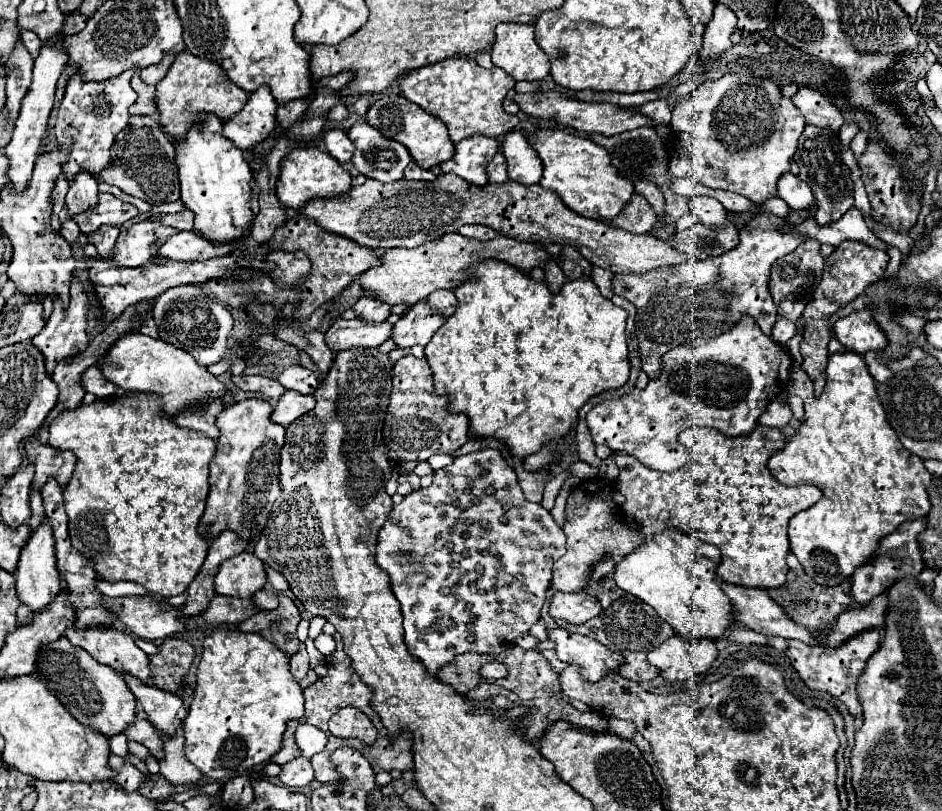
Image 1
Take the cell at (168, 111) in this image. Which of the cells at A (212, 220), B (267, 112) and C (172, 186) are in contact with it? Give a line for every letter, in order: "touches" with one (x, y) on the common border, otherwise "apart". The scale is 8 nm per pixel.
A: touches (187, 134)
B: touches (238, 112)
C: touches (163, 131)

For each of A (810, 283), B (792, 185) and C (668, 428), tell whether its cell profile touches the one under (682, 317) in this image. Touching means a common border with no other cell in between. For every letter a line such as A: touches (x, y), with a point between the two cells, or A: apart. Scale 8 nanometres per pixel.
A: touches (770, 272)
B: touches (802, 208)
C: touches (712, 337)

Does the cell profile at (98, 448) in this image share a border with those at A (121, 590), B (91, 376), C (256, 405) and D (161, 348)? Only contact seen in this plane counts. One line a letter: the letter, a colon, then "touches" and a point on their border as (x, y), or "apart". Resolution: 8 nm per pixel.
A: touches (129, 581)
B: touches (109, 398)
C: touches (207, 495)
D: touches (154, 395)

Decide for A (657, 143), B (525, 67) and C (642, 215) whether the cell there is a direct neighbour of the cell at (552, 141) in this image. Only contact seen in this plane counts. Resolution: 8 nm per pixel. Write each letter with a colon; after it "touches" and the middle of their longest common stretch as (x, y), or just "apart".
A: touches (610, 158)
B: apart
C: touches (622, 208)

